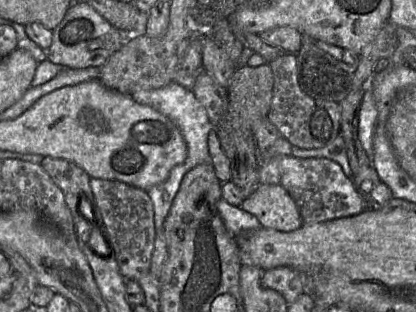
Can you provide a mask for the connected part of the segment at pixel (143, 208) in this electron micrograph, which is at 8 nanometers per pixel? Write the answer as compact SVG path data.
M91 177L90 186L107 228L120 273L126 280L138 281L149 273L154 250L156 228L152 200L145 190L117 180Z

